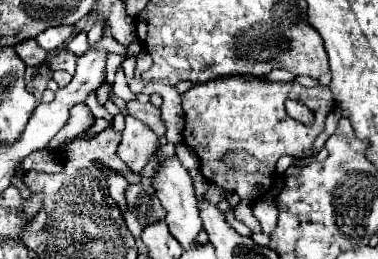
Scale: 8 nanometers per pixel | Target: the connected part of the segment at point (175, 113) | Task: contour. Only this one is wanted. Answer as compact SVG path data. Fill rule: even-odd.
M158 84L158 94L164 98L164 104L160 108L162 120L166 124L166 140L176 144L182 140L182 128L184 128L184 112L180 104L180 94L176 92L174 86L168 84Z

